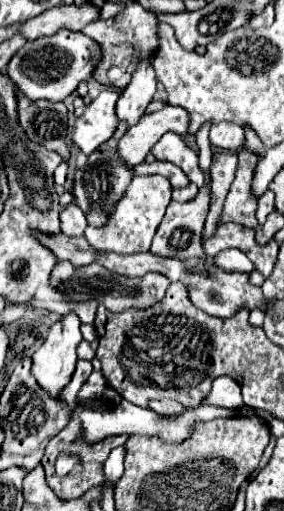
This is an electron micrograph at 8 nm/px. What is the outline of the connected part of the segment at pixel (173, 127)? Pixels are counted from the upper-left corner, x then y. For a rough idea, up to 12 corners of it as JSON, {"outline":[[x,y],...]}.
{"outline":[[165,105],[143,115],[117,143],[125,165],[145,161],[167,133],[187,133],[187,111]]}

